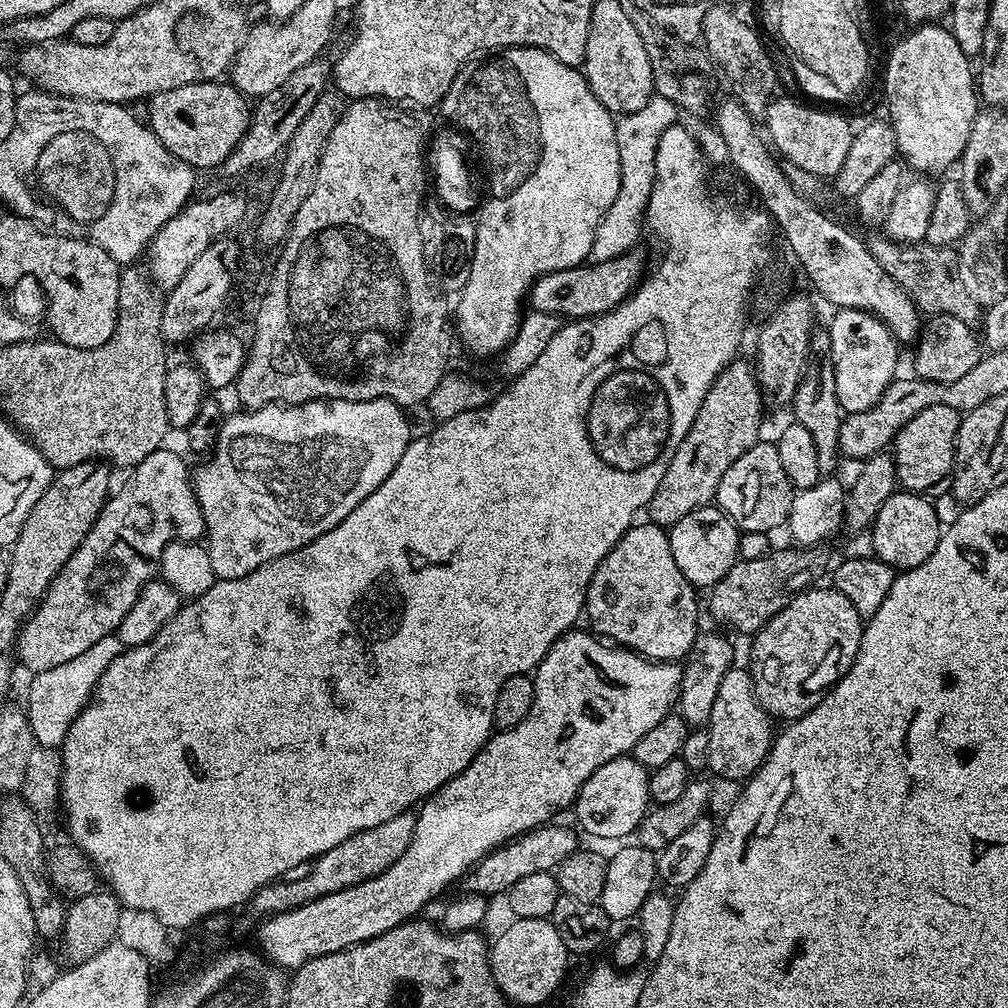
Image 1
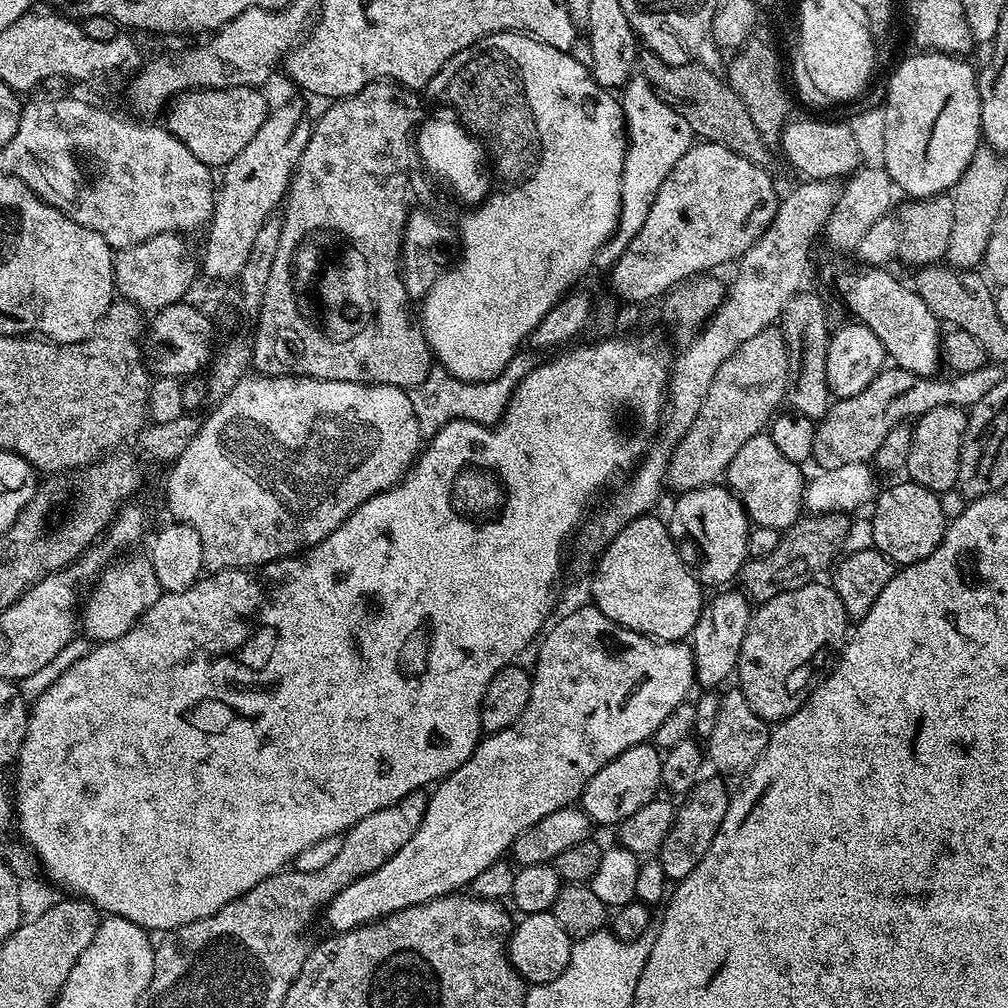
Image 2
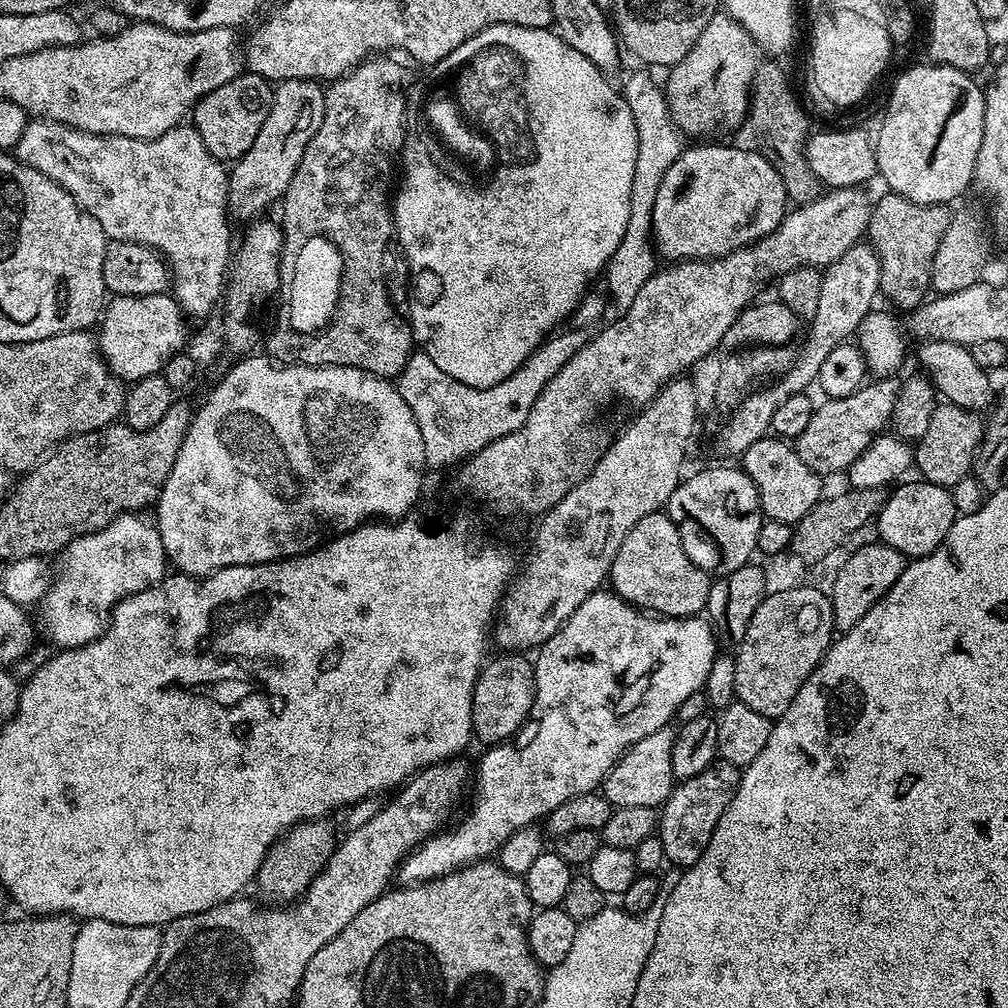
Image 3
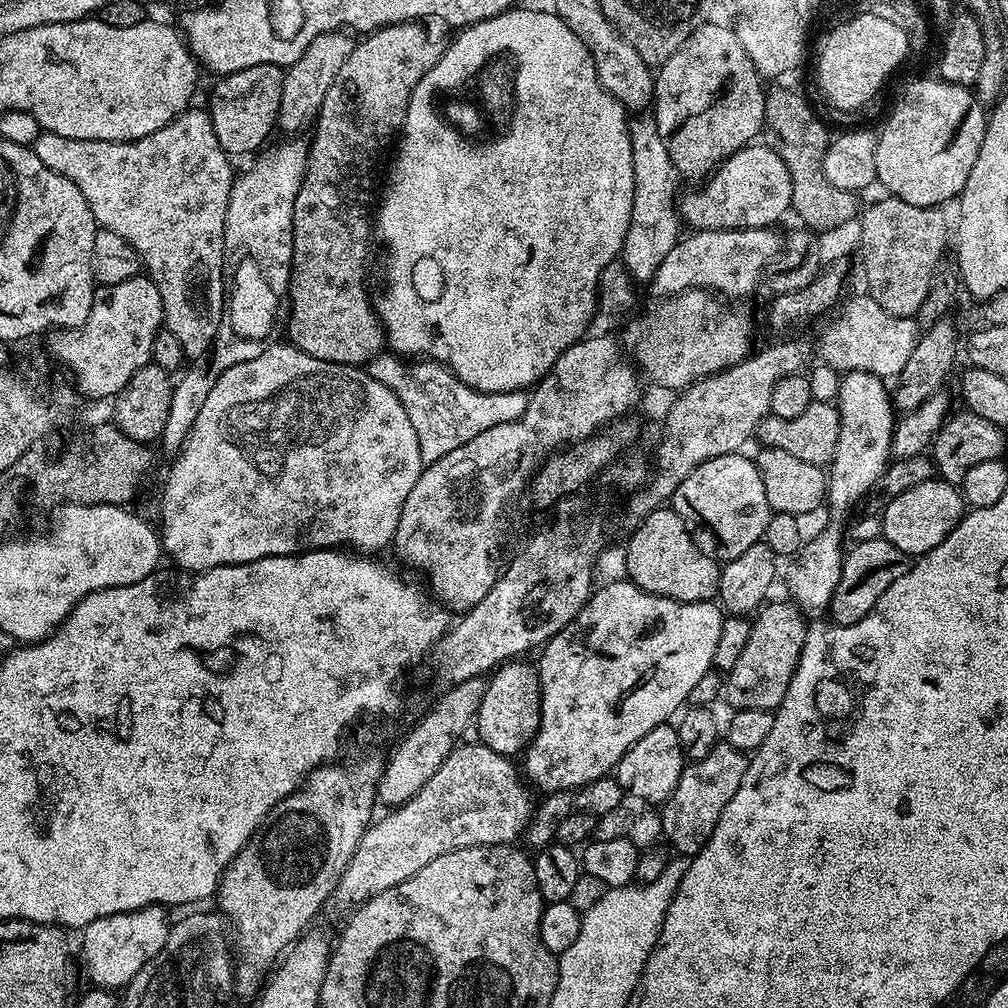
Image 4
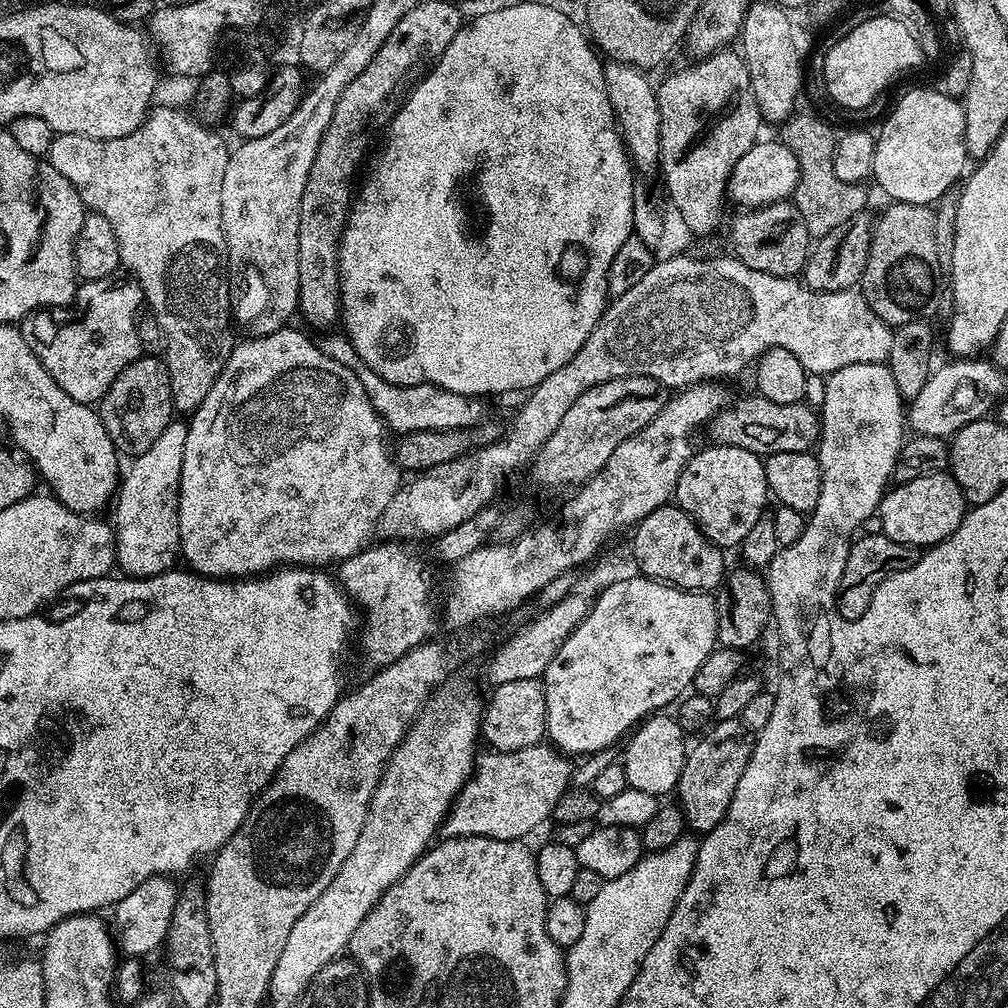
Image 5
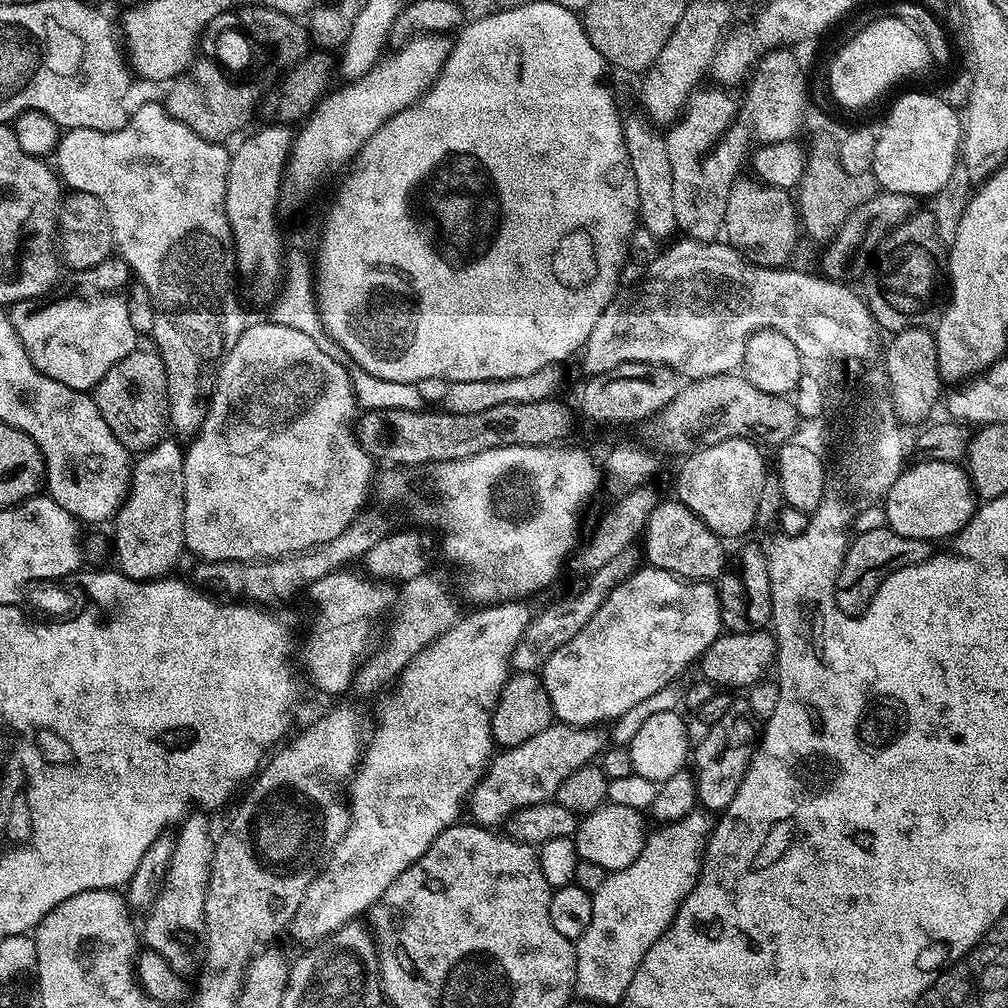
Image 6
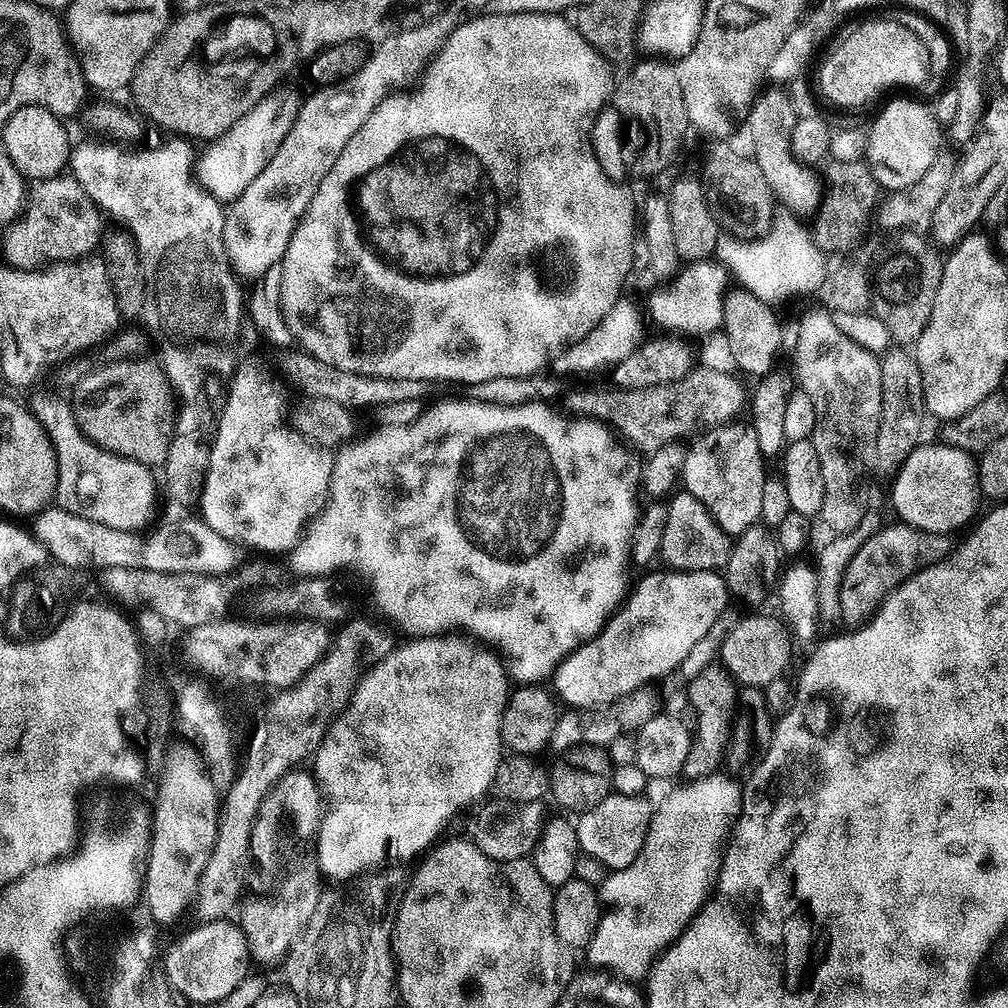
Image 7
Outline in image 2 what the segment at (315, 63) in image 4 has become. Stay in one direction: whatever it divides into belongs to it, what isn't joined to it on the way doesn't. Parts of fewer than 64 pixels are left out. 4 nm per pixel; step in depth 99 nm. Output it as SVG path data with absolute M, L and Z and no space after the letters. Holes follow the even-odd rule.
M288 100L277 108L275 105L262 122L262 130L258 130L246 145L246 150L224 165L224 181L219 181L216 205L206 228L208 241L204 244L204 260L202 256L203 275L205 272L223 282L231 282L240 275L246 258L250 258L254 237L262 230L262 222L285 203L302 150L306 150L306 142L310 142L312 126L313 121L304 113L302 101Z

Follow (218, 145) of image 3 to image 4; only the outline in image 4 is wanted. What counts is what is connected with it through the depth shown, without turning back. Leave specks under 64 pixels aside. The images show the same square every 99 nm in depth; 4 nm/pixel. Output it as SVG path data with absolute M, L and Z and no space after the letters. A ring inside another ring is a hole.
M263 64L231 72L228 76L221 76L215 81L217 84L212 88L212 97L208 100L206 111L214 126L214 134L222 146L222 150L228 153L229 157L237 158L236 156L244 156L247 152L259 153L269 143L268 135L272 131L274 133L277 131L284 73L285 69L279 68L276 64Z

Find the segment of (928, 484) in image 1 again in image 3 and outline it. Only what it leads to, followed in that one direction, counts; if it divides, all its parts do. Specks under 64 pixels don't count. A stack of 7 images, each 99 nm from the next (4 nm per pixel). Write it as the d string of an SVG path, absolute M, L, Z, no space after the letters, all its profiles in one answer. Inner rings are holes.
M947 402L937 403L934 414L930 418L930 427L926 429L926 434L922 434L920 440L914 444L914 464L918 469L919 475L932 484L941 484L943 488L955 489L955 484L963 478L964 475L971 473L974 468L974 461L980 451L980 443L984 441L985 421L972 412L969 408L963 408L957 404Z

